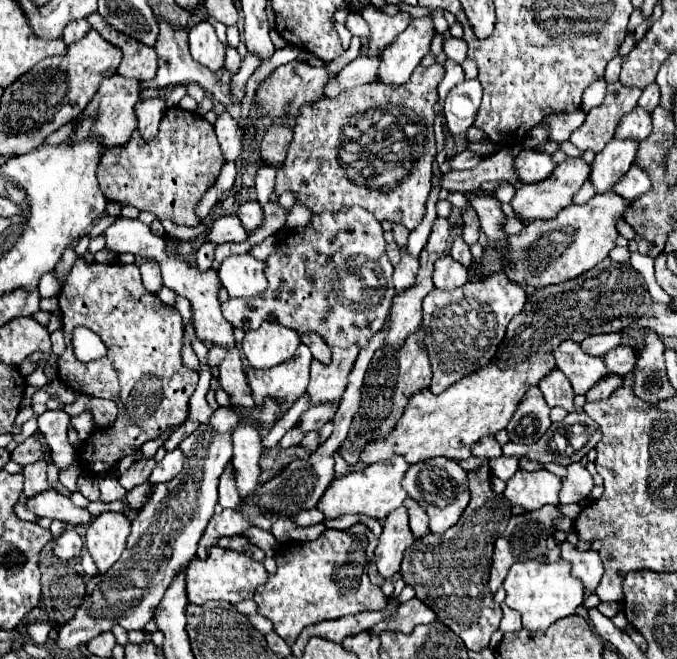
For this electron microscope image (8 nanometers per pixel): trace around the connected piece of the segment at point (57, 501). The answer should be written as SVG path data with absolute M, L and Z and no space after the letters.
M50 489L44 493L36 493L32 497L26 497L26 509L36 513L38 517L48 517L48 519L60 519L68 521L72 525L82 525L92 519L90 511L84 507L76 507L70 497L64 497L62 493Z

